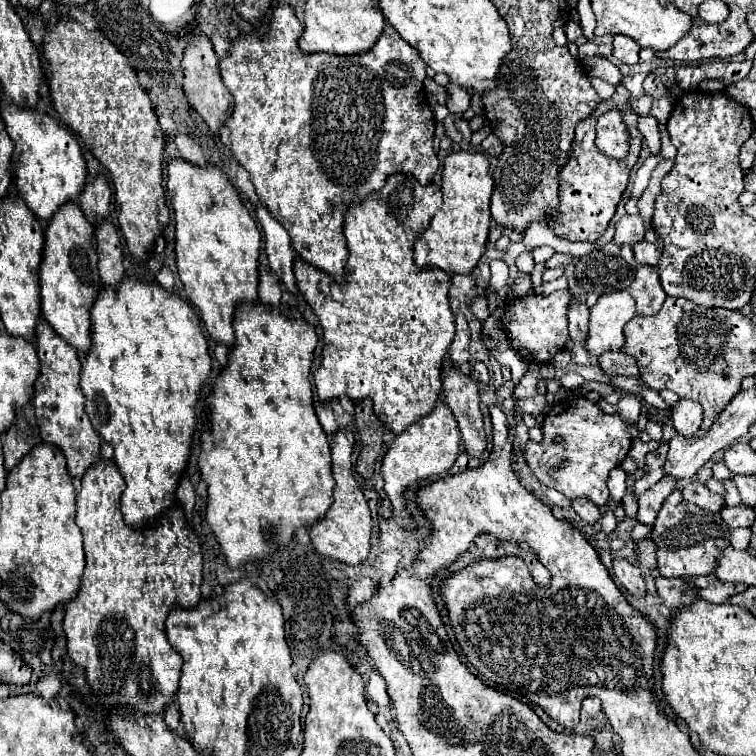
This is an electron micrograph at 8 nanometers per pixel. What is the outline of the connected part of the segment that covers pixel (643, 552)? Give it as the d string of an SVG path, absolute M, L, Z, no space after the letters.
M646 537L646 539L636 541L634 547L636 547L636 557L638 557L640 565L646 569L656 569L656 545L654 545L654 541L650 537Z

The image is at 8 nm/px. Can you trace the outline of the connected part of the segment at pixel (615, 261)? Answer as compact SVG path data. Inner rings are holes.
M606 243L602 249L586 255L576 265L576 279L586 293L602 295L614 289L626 289L634 279L636 259L630 245Z

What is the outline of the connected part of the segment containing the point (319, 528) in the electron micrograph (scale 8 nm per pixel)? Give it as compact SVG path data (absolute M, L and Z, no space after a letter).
M338 429L332 433L332 473L334 473L334 503L328 507L326 515L316 521L310 527L310 539L314 549L324 555L332 557L336 561L342 561L346 565L358 565L368 557L370 551L370 533L372 533L372 517L368 503L352 475L352 447L354 447L354 433L350 429Z

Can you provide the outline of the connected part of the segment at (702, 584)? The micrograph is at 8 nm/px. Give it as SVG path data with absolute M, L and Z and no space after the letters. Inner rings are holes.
M714 575L710 577L694 577L690 579L694 587L698 587L698 597L710 603L726 603L734 595L732 585L722 585Z

